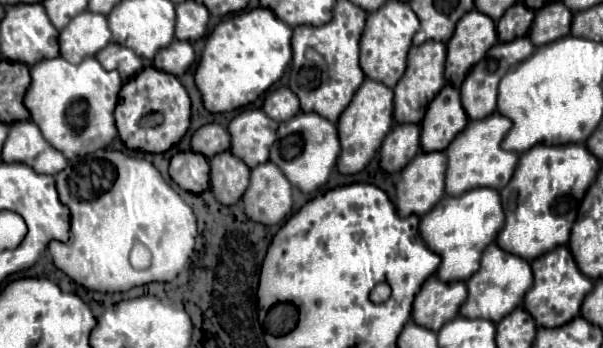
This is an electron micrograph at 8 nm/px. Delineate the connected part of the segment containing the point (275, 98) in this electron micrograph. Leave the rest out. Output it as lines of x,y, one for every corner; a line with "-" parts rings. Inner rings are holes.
277,88
265,96
263,112
273,120
283,122
299,112
299,100
289,88

